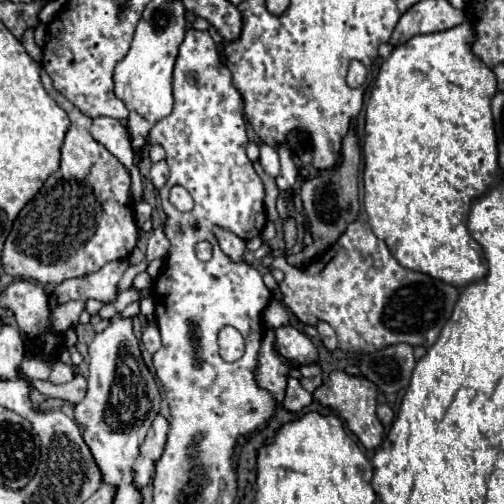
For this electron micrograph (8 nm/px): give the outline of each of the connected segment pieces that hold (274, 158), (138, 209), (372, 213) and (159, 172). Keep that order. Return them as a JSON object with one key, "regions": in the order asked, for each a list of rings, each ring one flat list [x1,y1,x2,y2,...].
{"regions":[[[259,144,261,146,261,166,267,174,271,176,277,176,279,174,279,156,277,156,277,150,269,144]],[[145,201,137,203,133,208,136,225,141,228,143,224,151,219,152,207]],[[463,22,443,32,413,36,409,42,393,48,379,70,365,108,367,124,362,146,363,207,375,236,387,244,401,266,457,288,481,280,487,274,481,246,471,238,465,224,471,200,483,196,495,184,499,172,491,116,491,98,497,92,497,82,495,74,471,52,473,40,471,24]],[[161,160,161,162,155,162,151,166,151,182,155,188,163,188,165,182,167,182,167,176,169,176,169,168,167,168,167,162]]]}

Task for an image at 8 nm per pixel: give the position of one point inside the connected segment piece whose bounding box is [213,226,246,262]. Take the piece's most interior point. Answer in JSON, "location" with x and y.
{"location":[231,244]}

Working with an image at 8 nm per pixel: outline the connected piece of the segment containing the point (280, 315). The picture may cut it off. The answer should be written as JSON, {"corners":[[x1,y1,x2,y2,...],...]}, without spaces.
{"corners":[[277,300,269,302,269,306,263,310,261,318,263,318,263,324,267,328,279,328,279,326,287,326,289,324,287,308,281,302,277,302]]}

